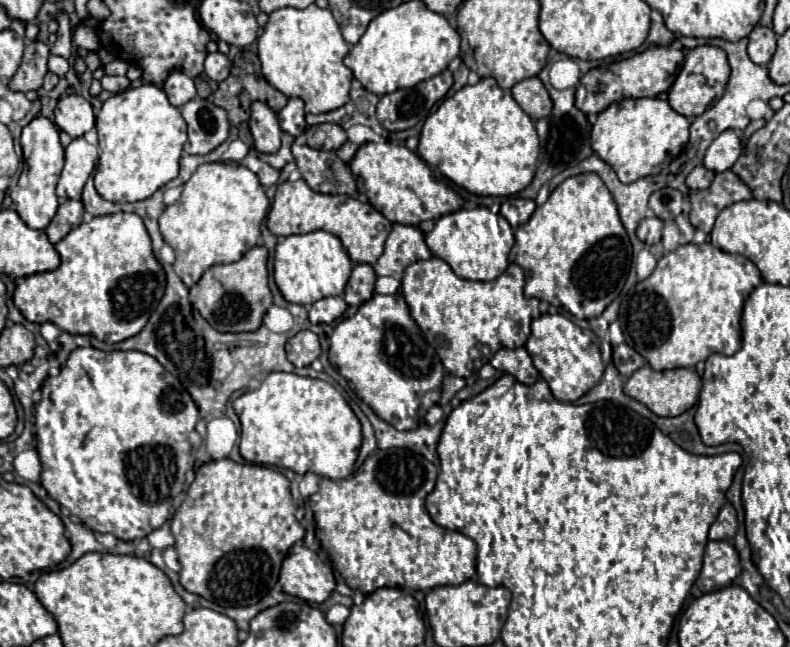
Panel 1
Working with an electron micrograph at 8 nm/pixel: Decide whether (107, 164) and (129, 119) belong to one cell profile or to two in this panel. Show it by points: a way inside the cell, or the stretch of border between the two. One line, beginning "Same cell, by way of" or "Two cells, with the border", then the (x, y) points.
Same cell, by way of (125, 147)

